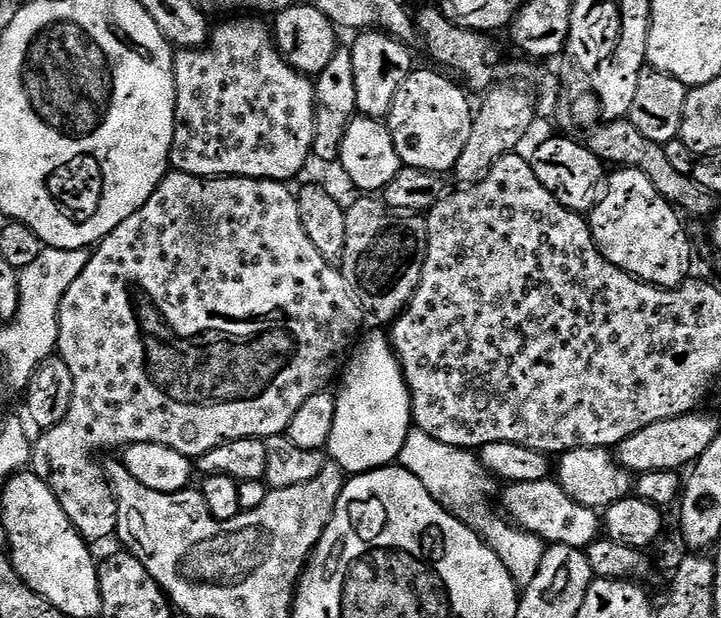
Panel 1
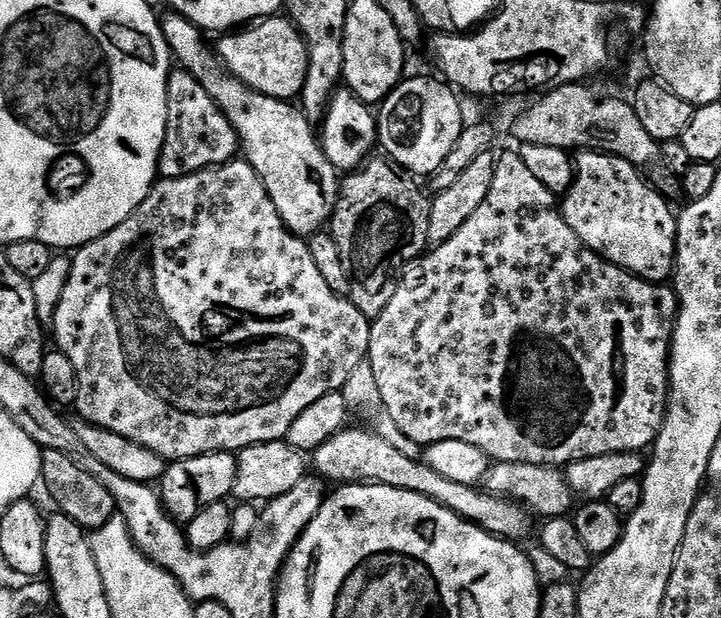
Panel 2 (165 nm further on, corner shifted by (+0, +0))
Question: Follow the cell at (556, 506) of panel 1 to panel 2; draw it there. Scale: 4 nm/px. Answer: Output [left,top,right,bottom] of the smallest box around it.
[310,427,533,542]

